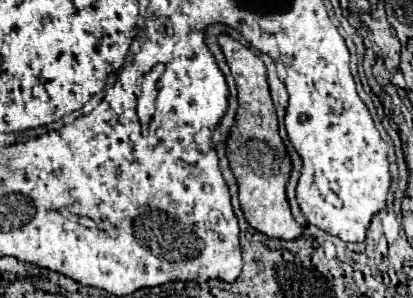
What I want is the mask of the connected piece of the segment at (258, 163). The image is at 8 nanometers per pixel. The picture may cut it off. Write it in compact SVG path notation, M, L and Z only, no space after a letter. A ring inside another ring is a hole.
M219 34L217 42L231 68L231 74L237 86L237 98L239 98L239 108L237 108L235 124L231 126L231 132L227 138L225 154L239 186L241 210L245 214L245 220L255 230L271 238L295 240L301 236L303 228L293 220L289 202L285 196L285 186L291 172L291 160L287 156L285 144L277 130L277 114L269 96L265 64L253 50L245 48L241 42L231 38L229 34Z

